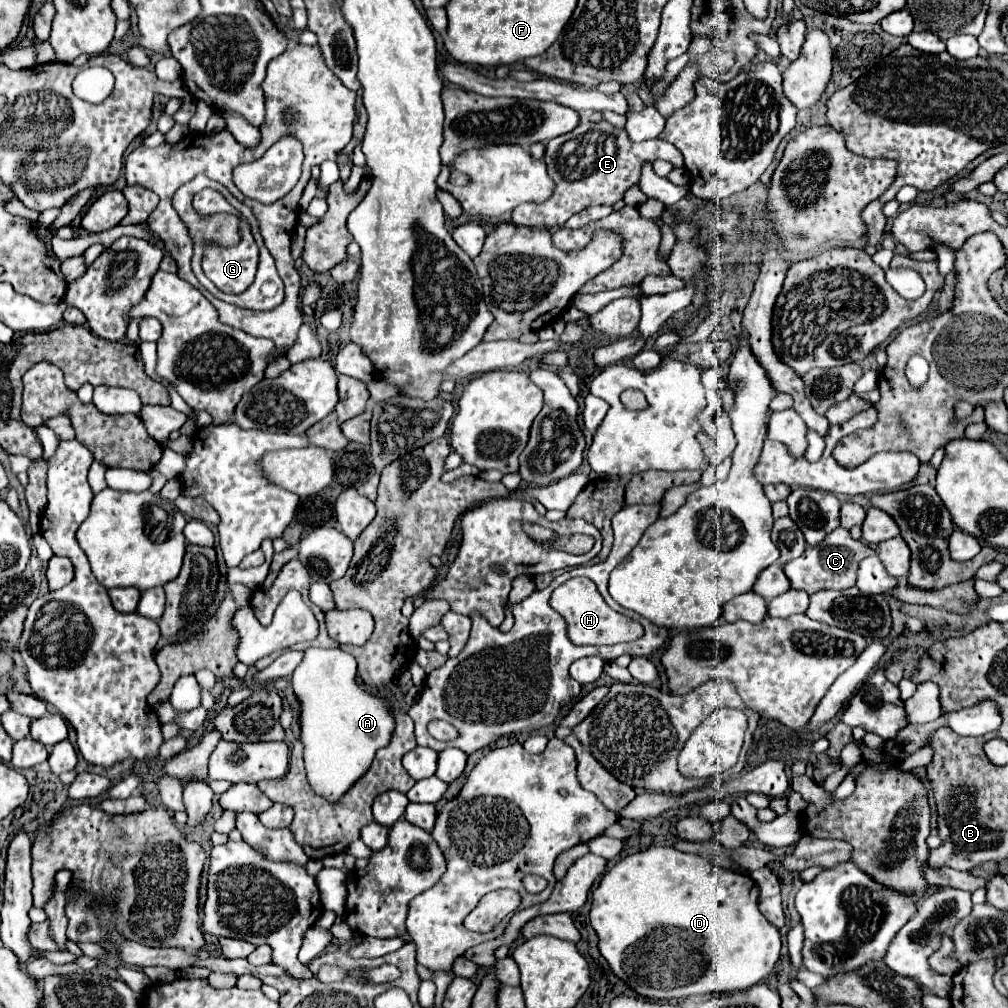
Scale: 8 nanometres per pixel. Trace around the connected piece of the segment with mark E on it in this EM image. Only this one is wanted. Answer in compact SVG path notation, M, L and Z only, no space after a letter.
M606 120L596 124L580 122L572 132L546 142L544 162L550 178L554 180L554 194L544 204L520 204L512 212L510 222L530 228L556 228L588 206L614 206L624 198L628 188L638 184L644 162L654 162L656 158L668 160L676 168L684 166L682 154L664 140L632 142L622 128L616 128Z

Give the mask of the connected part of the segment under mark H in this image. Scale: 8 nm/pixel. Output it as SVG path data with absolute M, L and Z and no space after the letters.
M572 578L568 582L564 582L562 586L558 586L552 592L550 598L550 606L566 620L566 630L568 630L568 638L576 644L576 646L602 646L602 644L620 644L620 642L630 642L636 638L642 638L644 630L642 626L612 610L604 598L600 596L600 592L596 590L596 586L588 580L588 578Z

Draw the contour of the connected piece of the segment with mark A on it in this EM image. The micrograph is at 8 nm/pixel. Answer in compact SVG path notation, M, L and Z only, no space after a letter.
M308 648L302 662L292 674L292 690L302 704L300 724L304 742L304 762L308 772L308 782L316 794L336 802L340 796L368 770L378 748L390 742L394 730L394 718L390 714L390 702L376 698L360 684L356 684L356 660L340 648Z

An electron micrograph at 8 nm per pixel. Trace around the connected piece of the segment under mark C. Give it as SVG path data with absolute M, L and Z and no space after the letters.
M838 528L832 534L828 534L824 542L820 542L814 548L808 548L800 558L788 562L784 566L784 574L788 576L792 588L804 590L808 594L822 590L822 588L842 590L842 588L854 586L858 564L860 564L862 558L866 558L870 554L874 554L874 550L868 544L864 544L860 540L852 540L850 532L846 528Z

